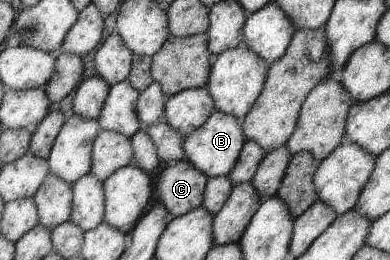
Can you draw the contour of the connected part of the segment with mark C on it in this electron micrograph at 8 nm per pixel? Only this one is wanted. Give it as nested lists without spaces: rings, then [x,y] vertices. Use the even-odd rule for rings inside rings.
[[[190,160],[173,163],[159,176],[157,200],[170,208],[173,218],[187,214],[204,204],[207,173],[197,168]]]

